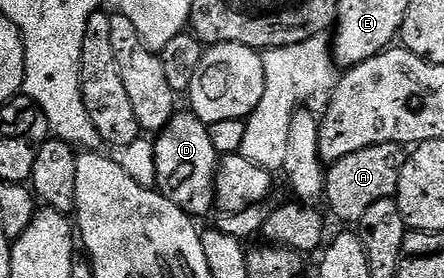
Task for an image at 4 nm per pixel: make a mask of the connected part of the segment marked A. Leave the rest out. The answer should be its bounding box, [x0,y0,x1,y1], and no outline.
[325,142,406,223]

